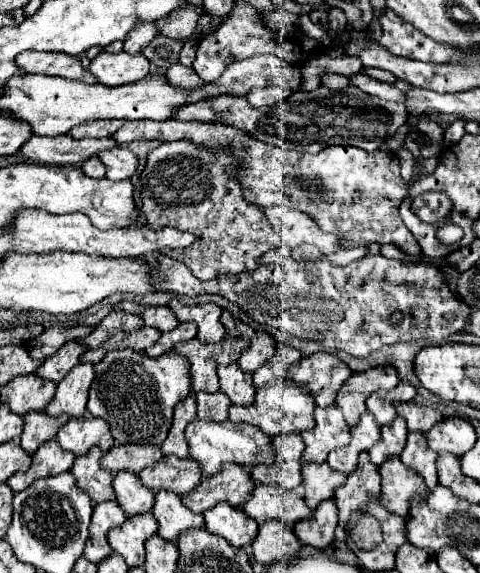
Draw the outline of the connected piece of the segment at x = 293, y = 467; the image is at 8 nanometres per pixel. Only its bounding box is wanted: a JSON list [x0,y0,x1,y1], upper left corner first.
[250,433,302,489]

